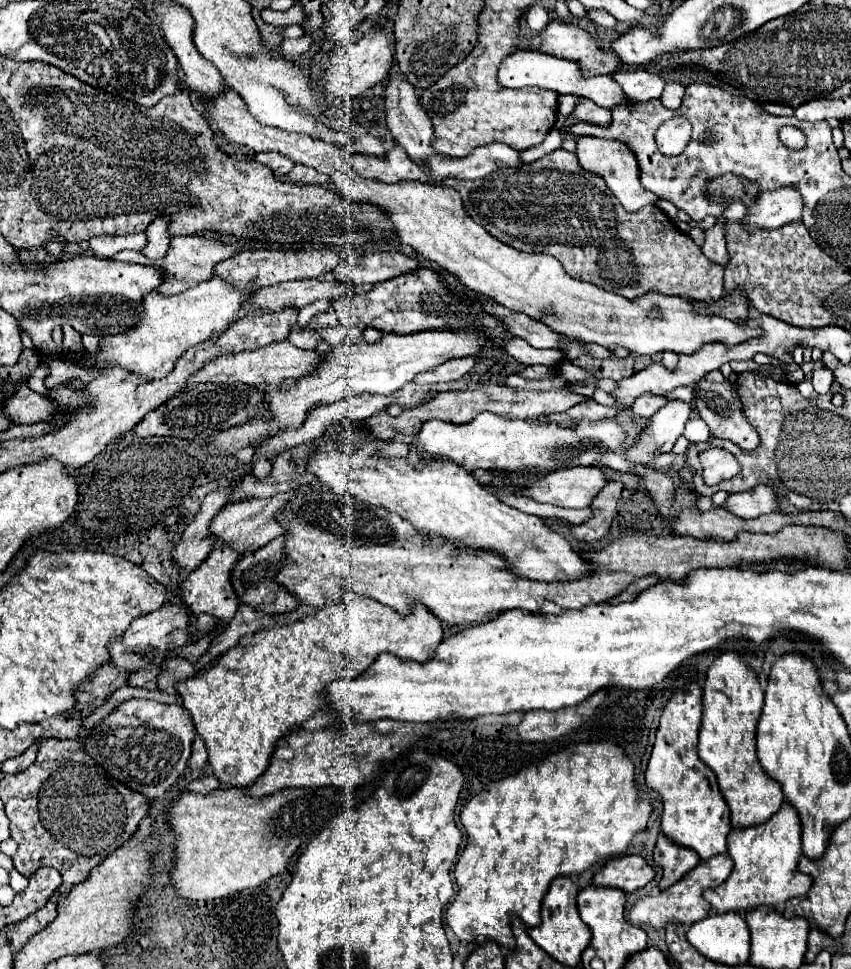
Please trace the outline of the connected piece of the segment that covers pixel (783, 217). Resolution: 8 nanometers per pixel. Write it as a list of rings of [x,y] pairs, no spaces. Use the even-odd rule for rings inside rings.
[[[776,189],[760,193],[742,223],[748,233],[754,233],[756,229],[778,229],[800,219],[800,211],[800,193],[796,193],[796,189]]]

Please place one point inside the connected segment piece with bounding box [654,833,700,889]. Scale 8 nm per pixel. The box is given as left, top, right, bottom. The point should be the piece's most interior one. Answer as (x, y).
(675, 861)

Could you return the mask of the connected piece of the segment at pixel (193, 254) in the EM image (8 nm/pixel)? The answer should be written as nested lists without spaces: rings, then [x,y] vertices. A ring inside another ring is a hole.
[[[186,235],[186,237],[172,237],[170,241],[170,247],[168,247],[168,253],[158,259],[158,261],[152,261],[148,259],[144,265],[152,265],[156,269],[160,269],[164,273],[164,279],[162,283],[156,287],[156,293],[160,295],[174,295],[174,293],[180,293],[184,289],[190,289],[194,285],[198,285],[200,281],[208,281],[214,277],[214,267],[216,263],[240,253],[242,249],[234,247],[234,245],[224,245],[224,243],[218,243],[214,239],[208,239],[208,237],[200,237],[200,235]]]

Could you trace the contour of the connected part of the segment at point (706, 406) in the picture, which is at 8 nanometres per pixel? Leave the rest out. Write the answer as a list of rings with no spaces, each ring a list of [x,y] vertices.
[[[698,381],[694,385],[694,401],[696,401],[696,409],[700,413],[700,417],[706,421],[706,425],[710,427],[710,433],[720,437],[720,439],[730,439],[732,443],[736,443],[742,451],[750,453],[754,449],[758,449],[760,445],[760,437],[756,433],[756,429],[746,421],[742,409],[740,409],[740,399],[736,397],[734,385],[730,381],[722,381],[722,383],[712,383],[712,381]]]

